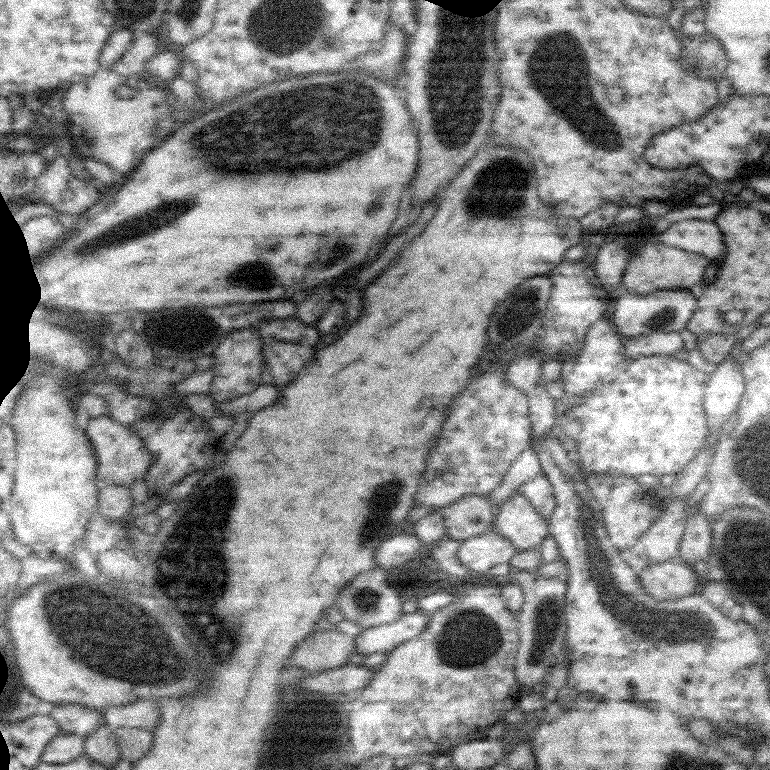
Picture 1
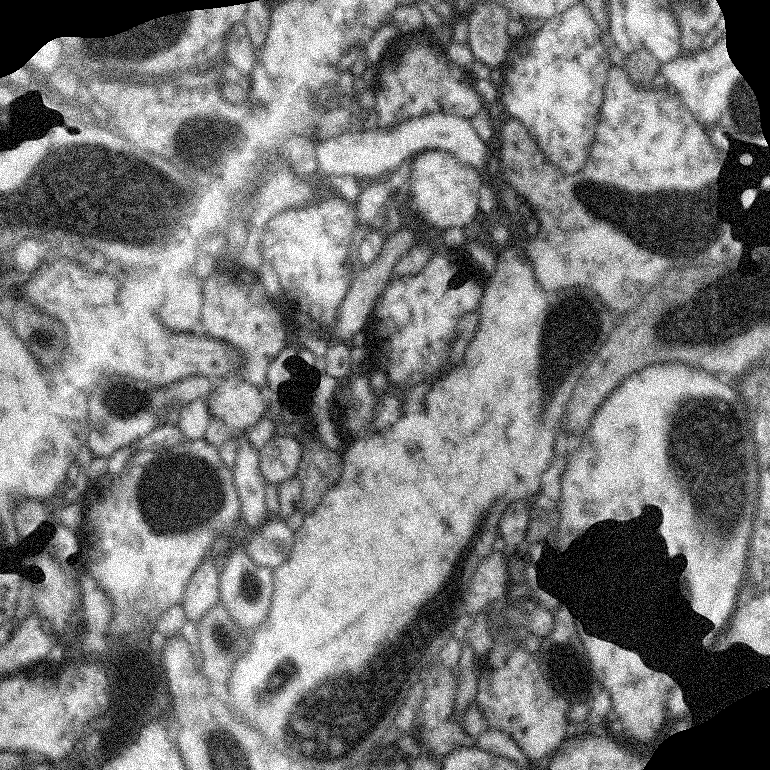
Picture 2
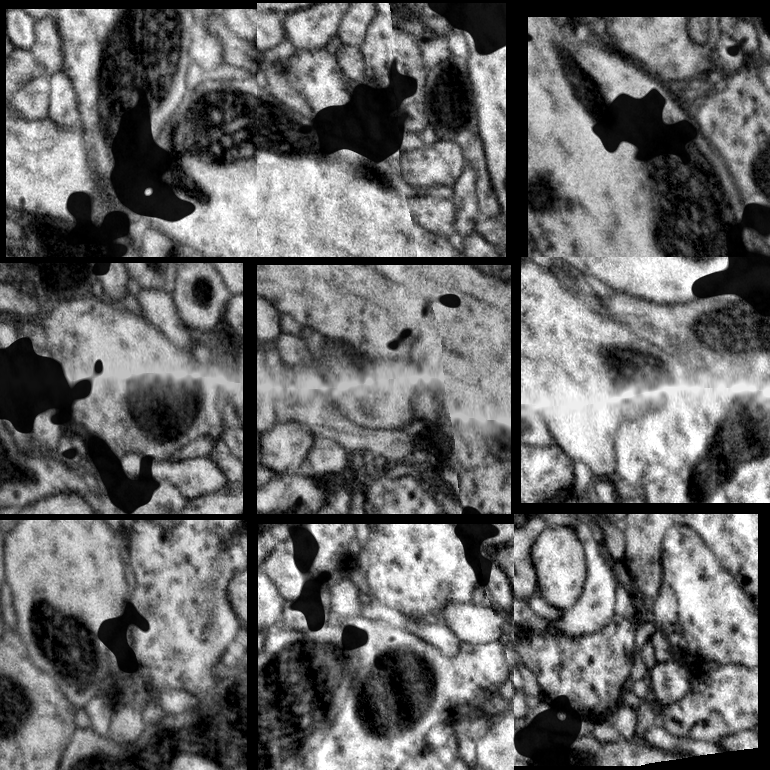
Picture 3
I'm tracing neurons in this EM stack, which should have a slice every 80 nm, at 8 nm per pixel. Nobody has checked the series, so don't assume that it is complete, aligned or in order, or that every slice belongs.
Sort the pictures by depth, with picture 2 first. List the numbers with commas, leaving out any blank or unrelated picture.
2, 3, 1

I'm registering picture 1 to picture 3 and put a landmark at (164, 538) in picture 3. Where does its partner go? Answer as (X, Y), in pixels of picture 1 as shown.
(600, 659)

